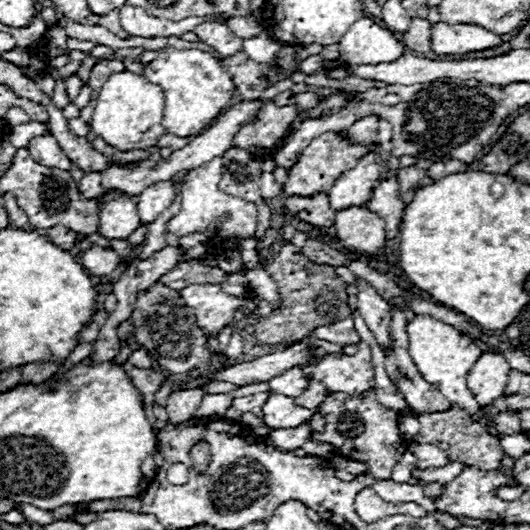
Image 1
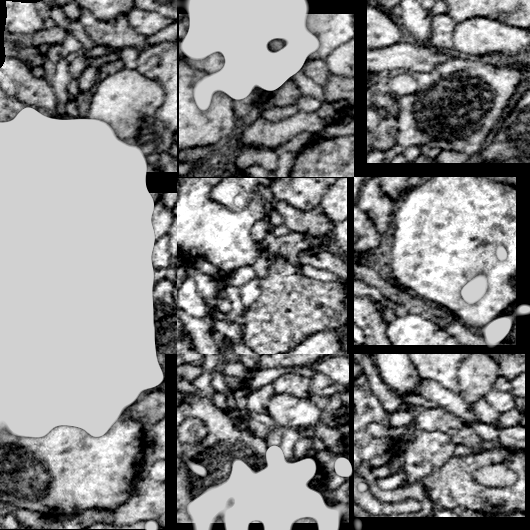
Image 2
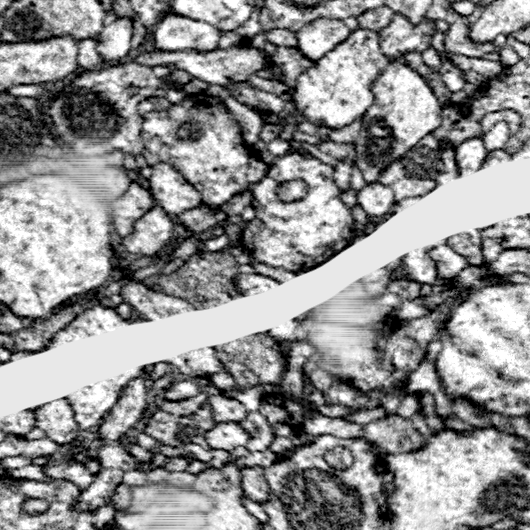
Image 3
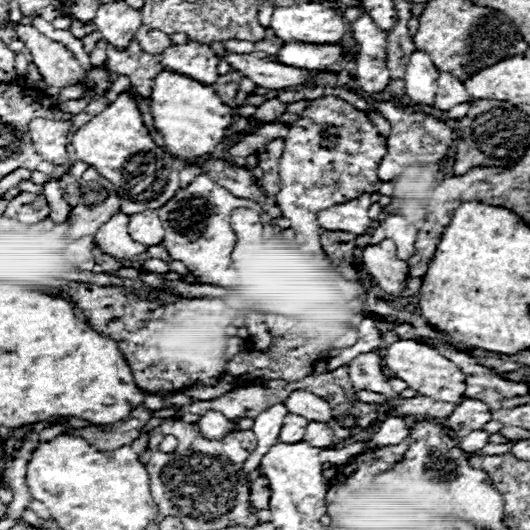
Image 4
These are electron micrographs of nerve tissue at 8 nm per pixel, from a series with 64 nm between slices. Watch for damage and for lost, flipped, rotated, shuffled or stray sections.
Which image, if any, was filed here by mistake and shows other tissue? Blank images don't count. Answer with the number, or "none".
none

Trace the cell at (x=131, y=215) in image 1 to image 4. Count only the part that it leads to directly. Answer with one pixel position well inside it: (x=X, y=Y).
(x=80, y=253)

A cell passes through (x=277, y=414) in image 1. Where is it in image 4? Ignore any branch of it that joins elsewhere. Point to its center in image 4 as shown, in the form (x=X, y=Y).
(x=318, y=435)

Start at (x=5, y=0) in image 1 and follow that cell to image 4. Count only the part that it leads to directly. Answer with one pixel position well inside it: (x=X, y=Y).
(x=59, y=68)

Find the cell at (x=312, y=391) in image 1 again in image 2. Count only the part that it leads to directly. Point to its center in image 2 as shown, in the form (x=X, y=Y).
(x=320, y=387)

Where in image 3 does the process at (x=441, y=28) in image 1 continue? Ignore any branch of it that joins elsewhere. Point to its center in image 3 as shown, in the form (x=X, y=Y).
(x=10, y=63)

